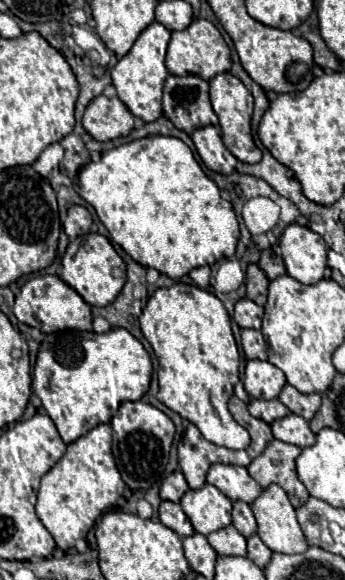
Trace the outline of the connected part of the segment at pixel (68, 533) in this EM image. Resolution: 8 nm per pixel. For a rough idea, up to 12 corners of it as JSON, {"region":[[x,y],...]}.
{"region":[[112,426],[68,444],[36,514],[56,546],[88,534],[126,484]]}

